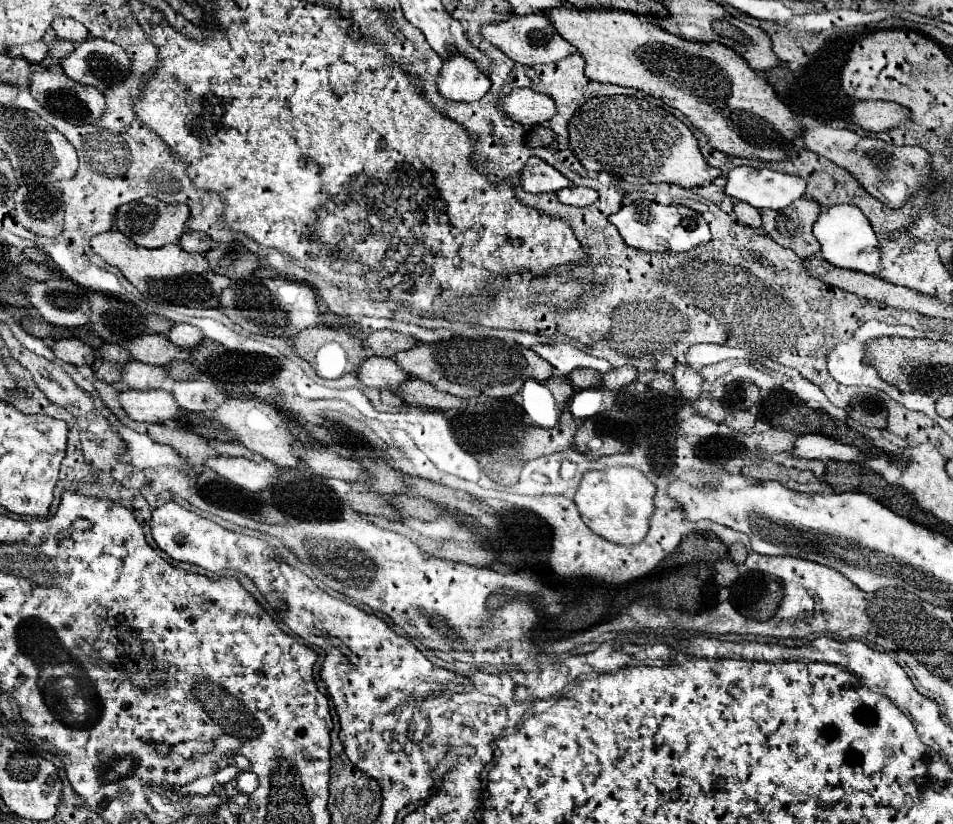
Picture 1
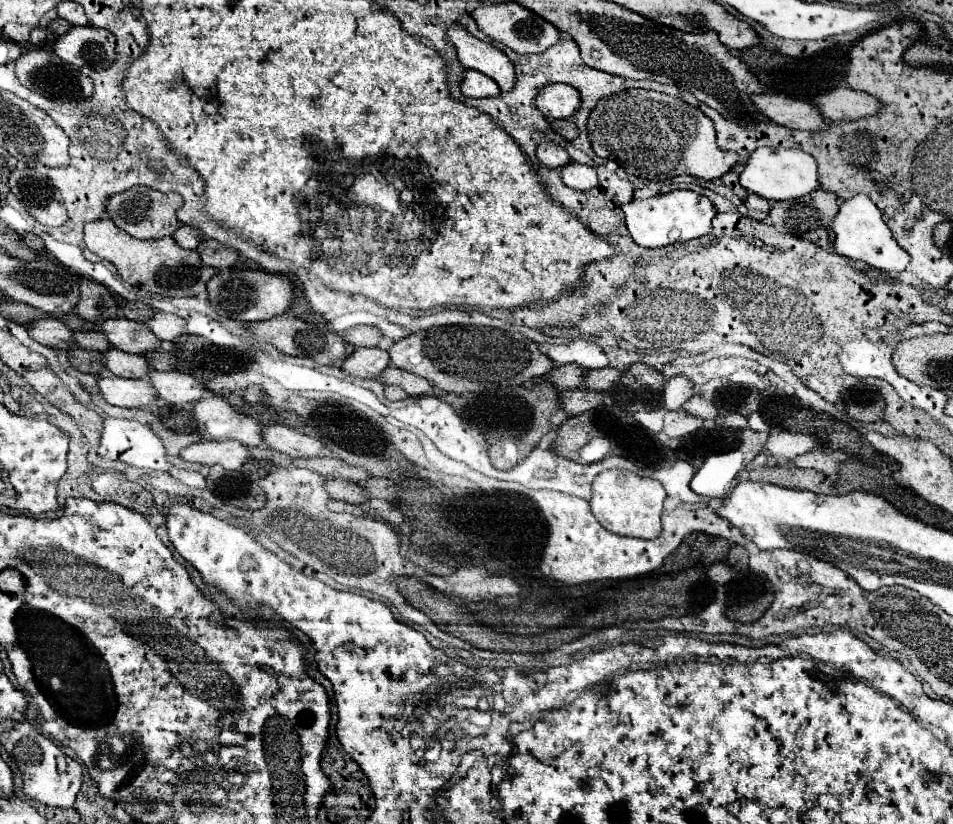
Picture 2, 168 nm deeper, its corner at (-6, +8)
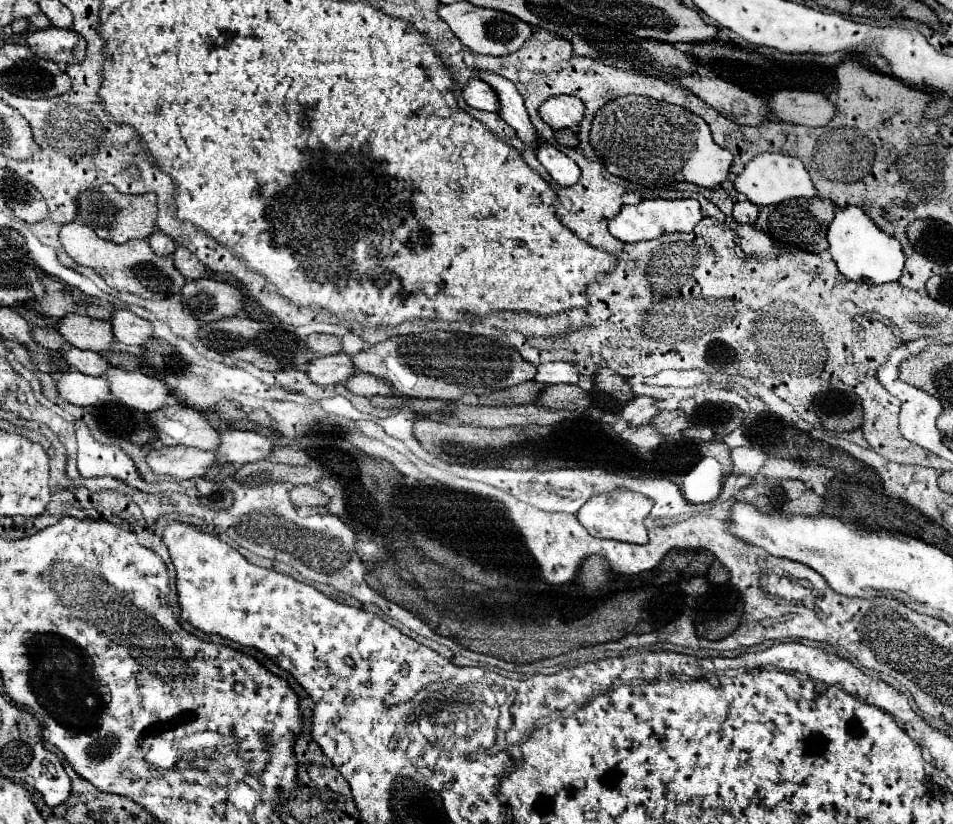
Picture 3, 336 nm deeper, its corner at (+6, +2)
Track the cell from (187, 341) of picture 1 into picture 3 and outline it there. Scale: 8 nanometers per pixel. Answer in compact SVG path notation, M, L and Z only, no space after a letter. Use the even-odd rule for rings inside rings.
M116 309L110 317L114 341L124 345L142 345L152 337L152 327L146 319L140 319L128 309Z

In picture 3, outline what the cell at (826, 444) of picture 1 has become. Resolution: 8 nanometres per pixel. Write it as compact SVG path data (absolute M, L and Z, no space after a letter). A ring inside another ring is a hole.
M736 447L732 449L730 457L732 457L732 473L746 477L754 477L768 459L768 455L760 447Z

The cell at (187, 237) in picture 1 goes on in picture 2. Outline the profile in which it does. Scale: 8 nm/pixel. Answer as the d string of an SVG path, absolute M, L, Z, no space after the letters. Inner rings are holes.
M180 225L172 237L184 249L198 249L198 245L202 241L202 231L196 227L190 227L190 225Z

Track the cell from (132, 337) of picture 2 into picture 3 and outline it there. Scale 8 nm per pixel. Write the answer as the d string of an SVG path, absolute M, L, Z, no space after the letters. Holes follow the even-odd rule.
M68 313L58 321L58 333L78 349L106 351L112 345L112 333L108 321L90 319L86 315Z

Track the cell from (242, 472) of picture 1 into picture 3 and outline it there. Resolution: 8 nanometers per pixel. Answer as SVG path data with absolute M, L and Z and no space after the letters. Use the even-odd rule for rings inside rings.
M156 447L146 455L146 461L156 475L192 479L202 477L206 473L206 467L214 465L216 455L194 447Z

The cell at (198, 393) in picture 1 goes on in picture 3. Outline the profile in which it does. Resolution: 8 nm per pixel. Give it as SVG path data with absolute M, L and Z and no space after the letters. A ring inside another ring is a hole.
M110 367L104 373L104 379L108 381L112 395L136 411L152 413L170 403L170 391L166 383L156 377Z

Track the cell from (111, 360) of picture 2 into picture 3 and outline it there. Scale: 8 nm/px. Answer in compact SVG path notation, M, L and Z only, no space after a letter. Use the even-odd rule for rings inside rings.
M64 347L60 349L62 357L70 367L84 375L104 375L104 371L110 367L98 353L76 349L76 347Z

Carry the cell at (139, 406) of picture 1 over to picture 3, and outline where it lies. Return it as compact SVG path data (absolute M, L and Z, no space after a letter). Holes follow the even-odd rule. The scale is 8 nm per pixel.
M62 371L56 375L56 387L64 401L80 407L94 407L110 401L108 385L102 377L90 377L80 371Z

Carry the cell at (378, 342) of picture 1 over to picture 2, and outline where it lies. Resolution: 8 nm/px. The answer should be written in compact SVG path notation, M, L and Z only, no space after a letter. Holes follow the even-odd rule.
M372 325L352 327L342 337L354 347L376 347L376 345L382 345L382 341L384 341L380 329L372 327Z

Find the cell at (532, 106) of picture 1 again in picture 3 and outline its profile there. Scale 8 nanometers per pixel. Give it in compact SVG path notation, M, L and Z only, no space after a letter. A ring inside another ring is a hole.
M556 95L540 107L540 117L554 129L572 129L584 117L584 103L578 97Z

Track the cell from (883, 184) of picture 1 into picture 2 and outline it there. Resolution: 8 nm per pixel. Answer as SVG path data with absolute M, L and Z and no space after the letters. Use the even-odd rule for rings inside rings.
M754 95L754 105L774 123L780 123L788 129L802 129L802 131L824 131L830 127L830 121L820 117L818 107L806 101L790 99L784 95Z

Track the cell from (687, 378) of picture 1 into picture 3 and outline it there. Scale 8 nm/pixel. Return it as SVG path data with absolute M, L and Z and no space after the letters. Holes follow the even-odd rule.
M634 397L632 401L628 401L624 405L624 409L620 413L616 413L618 421L626 421L630 425L646 425L652 415L656 415L658 407L656 407L656 401L650 399L650 397Z

